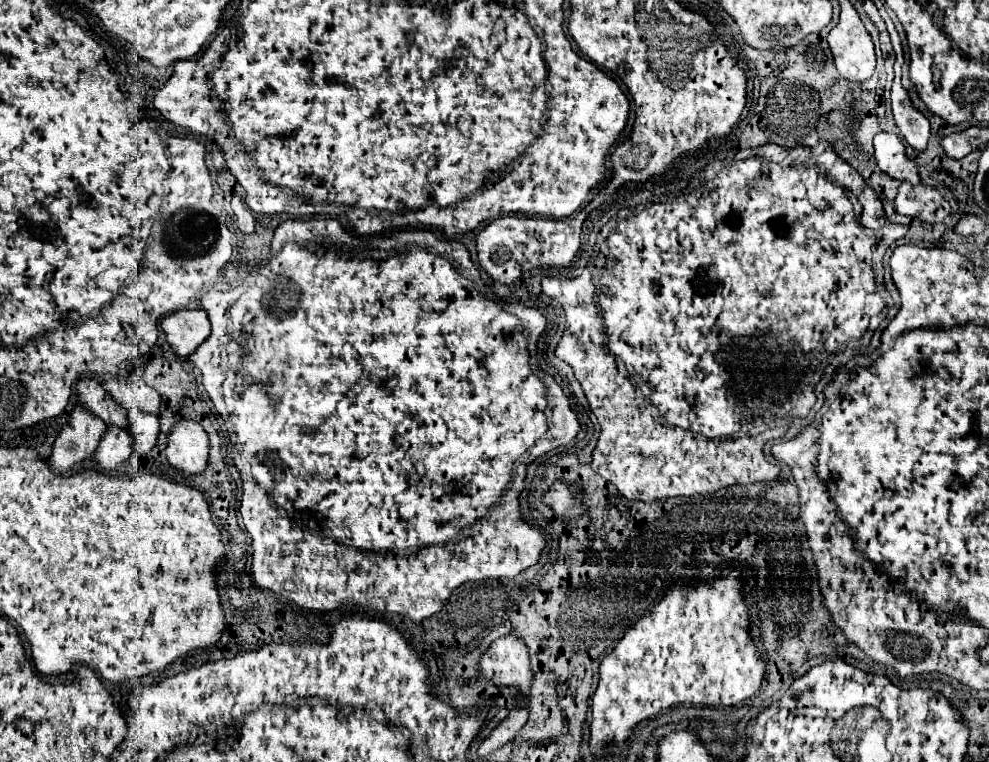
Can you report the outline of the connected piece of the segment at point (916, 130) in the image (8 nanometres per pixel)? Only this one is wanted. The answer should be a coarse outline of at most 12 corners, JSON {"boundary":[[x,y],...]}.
{"boundary":[[904,54],[896,56],[892,112],[914,150],[924,150],[930,122],[900,84]]}

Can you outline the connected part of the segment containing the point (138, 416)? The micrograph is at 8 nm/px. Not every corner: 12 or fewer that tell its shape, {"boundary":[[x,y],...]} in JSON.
{"boundary":[[128,410],[134,450],[146,454],[158,438],[158,416]]}

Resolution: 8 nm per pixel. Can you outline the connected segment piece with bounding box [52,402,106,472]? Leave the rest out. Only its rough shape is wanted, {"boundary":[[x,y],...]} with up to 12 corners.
{"boundary":[[78,402],[54,442],[66,472],[98,448],[106,424]]}

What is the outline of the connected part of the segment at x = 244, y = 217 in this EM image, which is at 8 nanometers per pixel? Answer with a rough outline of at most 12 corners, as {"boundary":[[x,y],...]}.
{"boundary":[[240,196],[232,198],[232,210],[238,228],[254,232],[254,214]]}

